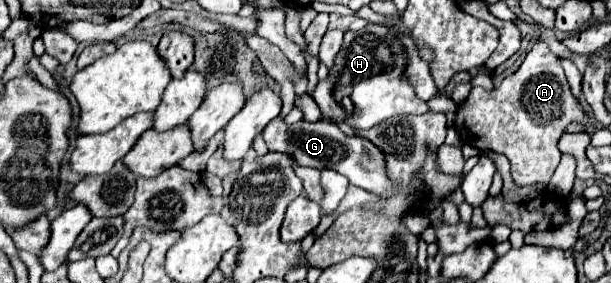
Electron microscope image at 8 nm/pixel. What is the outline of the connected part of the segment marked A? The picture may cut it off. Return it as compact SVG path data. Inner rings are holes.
M543 41L533 45L521 67L505 77L497 89L487 91L483 87L473 87L455 113L459 139L479 151L493 149L505 155L511 163L511 177L521 187L549 183L561 159L557 141L571 121L585 123L587 117L571 95L559 57L553 55Z

